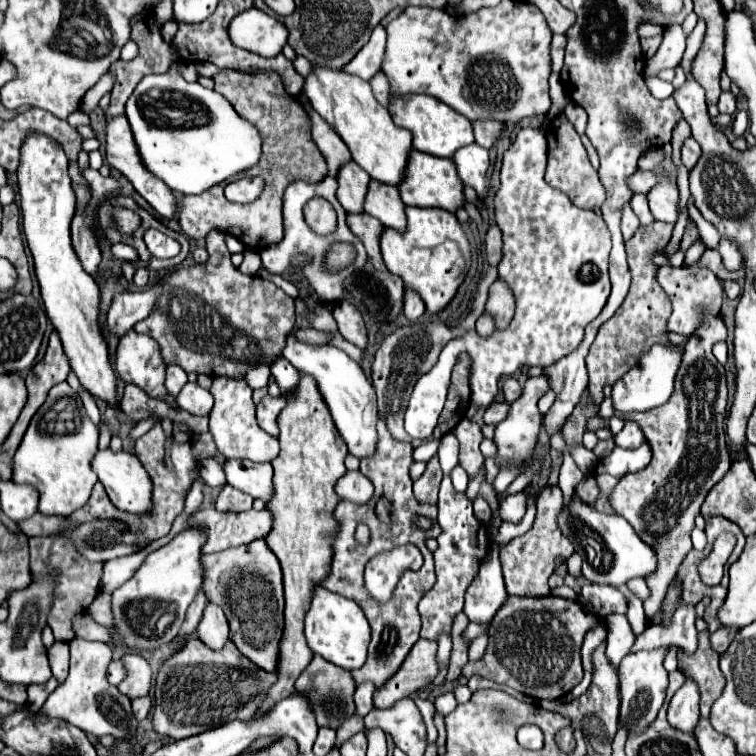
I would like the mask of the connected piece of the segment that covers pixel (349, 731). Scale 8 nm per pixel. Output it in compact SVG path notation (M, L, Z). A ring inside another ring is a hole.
M357 714L353 718L349 718L347 722L343 722L343 726L337 730L337 742L335 742L335 748L339 750L343 742L347 742L353 734L357 734L359 730L363 730L363 718L359 718Z

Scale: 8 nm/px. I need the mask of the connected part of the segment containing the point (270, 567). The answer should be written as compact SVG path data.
M255 540L231 550L223 550L219 554L205 554L201 558L207 574L205 574L205 596L207 602L217 604L223 608L229 626L231 626L231 640L241 650L243 656L247 656L253 664L267 672L277 670L277 658L279 658L279 640L283 636L283 578L281 578L281 566L275 554L269 550L265 540Z

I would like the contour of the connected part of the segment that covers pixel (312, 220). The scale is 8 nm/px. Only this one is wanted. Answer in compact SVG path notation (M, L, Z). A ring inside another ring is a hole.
M316 197L305 204L303 216L307 226L319 234L319 236L329 236L337 228L337 214L332 205L325 199Z

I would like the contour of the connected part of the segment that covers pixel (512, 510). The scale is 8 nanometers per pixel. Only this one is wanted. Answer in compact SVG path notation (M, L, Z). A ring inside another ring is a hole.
M519 492L519 494L513 494L513 496L507 496L507 500L501 502L501 520L503 522L513 522L513 524L519 524L523 514L527 510L527 504L525 504L525 492Z

